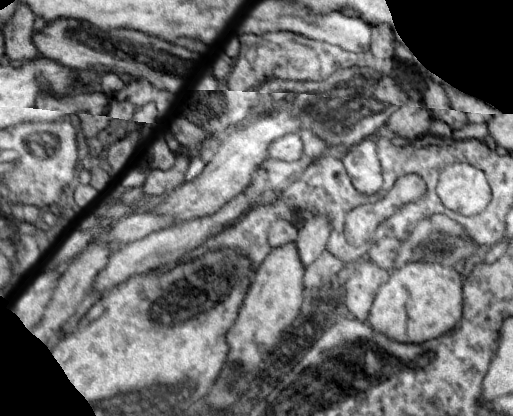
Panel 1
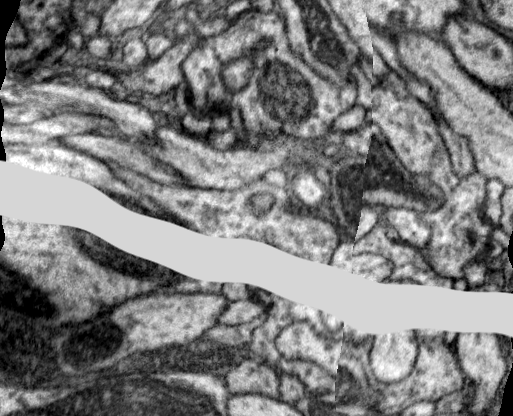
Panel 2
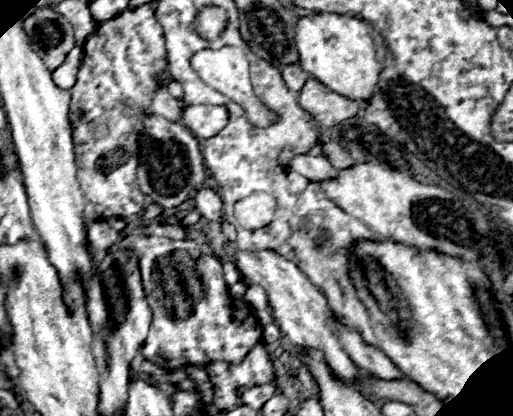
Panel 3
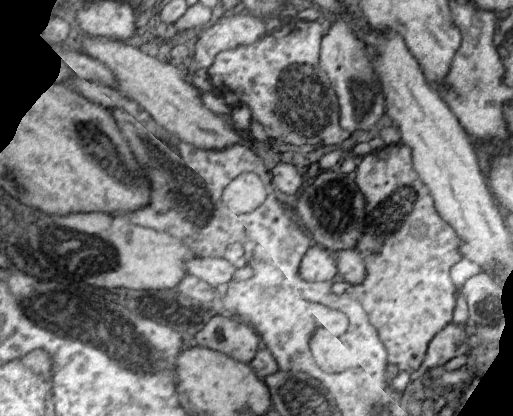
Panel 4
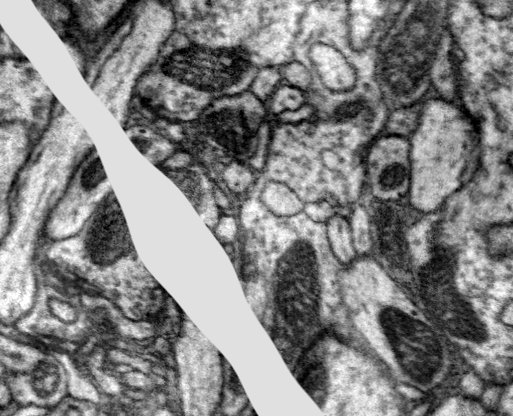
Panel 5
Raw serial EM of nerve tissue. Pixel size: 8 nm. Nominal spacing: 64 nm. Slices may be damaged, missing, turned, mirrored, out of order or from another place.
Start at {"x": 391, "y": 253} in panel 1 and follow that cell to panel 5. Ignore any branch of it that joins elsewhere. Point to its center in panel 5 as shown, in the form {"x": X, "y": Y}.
{"x": 404, "y": 121}

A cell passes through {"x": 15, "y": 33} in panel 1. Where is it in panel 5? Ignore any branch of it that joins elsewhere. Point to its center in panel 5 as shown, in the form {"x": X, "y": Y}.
{"x": 41, "y": 381}

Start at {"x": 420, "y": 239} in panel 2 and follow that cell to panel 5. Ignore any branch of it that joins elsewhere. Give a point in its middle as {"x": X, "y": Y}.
{"x": 268, "y": 79}

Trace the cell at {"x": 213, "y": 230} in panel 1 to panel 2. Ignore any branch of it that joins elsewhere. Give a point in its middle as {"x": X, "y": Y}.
{"x": 129, "y": 155}

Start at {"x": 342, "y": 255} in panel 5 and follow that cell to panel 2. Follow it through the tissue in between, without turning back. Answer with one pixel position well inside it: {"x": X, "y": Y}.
{"x": 242, "y": 311}

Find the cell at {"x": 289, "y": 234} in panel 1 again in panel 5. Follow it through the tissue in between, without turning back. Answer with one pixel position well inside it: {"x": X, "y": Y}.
{"x": 320, "y": 212}

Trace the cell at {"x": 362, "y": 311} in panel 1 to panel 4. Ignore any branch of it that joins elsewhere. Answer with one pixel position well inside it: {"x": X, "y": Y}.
{"x": 234, "y": 338}

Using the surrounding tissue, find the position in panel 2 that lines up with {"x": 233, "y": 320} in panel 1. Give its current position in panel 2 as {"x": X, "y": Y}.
{"x": 143, "y": 303}

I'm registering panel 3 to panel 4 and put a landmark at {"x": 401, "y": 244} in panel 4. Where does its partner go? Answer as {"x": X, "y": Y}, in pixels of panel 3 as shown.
{"x": 117, "y": 122}

